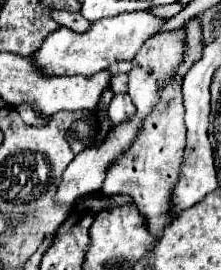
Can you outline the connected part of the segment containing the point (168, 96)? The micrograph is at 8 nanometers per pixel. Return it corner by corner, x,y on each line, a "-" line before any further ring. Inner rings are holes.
193,17
185,25
185,53
183,63
175,69
169,85
165,85
159,91
159,103
153,107
153,111
141,121
139,133
133,139
131,147
115,159
109,169
107,177
103,181
103,193
125,193
135,199
135,205
139,207
141,215
147,219
149,231
153,235
161,235
163,227
171,223
171,217
167,215
167,203
169,203
169,189
173,187
173,181
179,177
179,167
183,159
185,149
185,123
183,123
183,97
181,97
181,81
185,73
201,59
203,51
203,31
201,31
201,19

